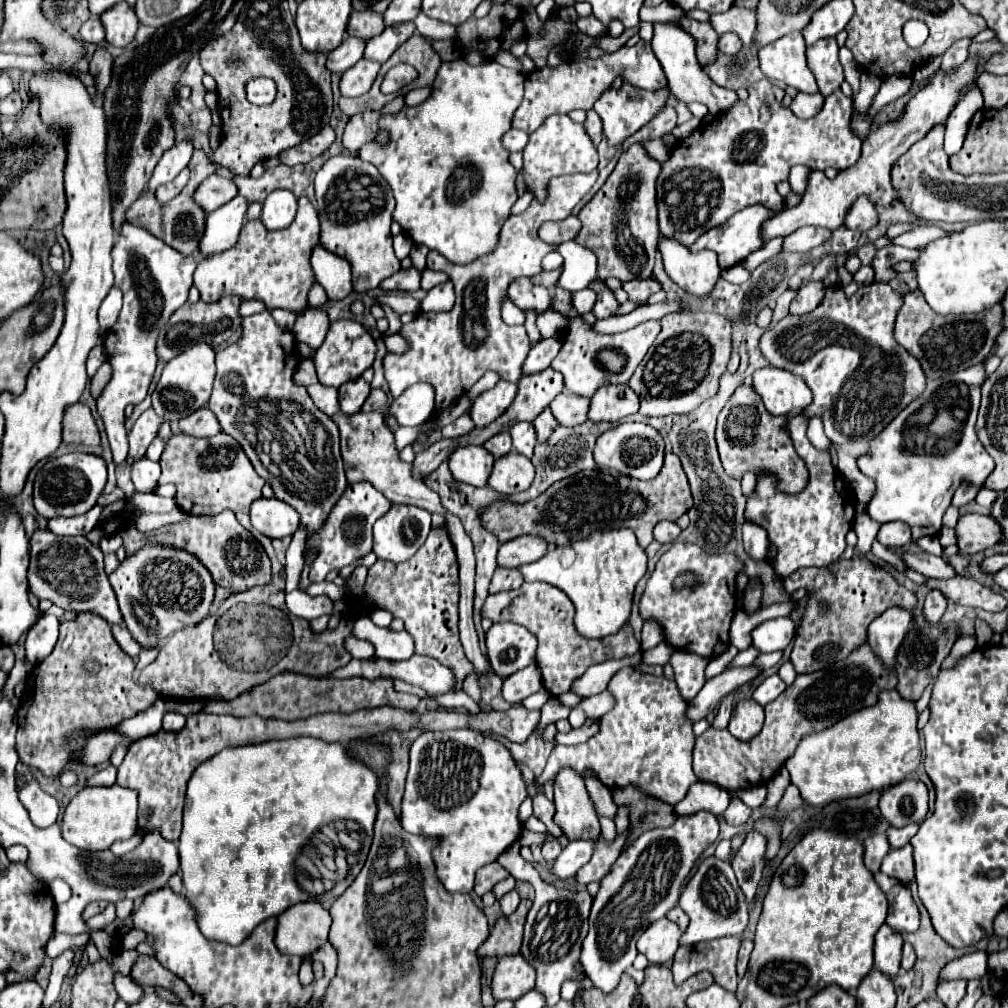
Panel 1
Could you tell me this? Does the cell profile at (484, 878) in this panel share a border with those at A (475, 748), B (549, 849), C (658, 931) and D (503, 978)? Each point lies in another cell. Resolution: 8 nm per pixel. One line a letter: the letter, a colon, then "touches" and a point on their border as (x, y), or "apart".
A: touches (477, 871)
B: apart
C: apart
D: apart

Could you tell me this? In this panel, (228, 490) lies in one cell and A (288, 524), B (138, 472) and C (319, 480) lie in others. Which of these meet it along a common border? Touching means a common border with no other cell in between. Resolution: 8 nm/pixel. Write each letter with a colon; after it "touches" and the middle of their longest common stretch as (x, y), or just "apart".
A: touches (252, 502)
B: touches (159, 473)
C: touches (245, 454)

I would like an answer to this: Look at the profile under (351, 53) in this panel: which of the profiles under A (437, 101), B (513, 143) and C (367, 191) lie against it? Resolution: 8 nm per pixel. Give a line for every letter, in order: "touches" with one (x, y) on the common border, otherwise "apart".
A: apart
B: apart
C: apart

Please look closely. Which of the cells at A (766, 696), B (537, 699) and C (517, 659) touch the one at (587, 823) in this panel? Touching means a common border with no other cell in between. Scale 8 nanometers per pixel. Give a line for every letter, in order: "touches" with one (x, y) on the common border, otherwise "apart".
A: apart
B: apart
C: apart

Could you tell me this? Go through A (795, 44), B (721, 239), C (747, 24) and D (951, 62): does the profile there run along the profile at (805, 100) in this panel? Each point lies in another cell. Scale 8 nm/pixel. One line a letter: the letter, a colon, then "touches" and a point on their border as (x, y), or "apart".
A: touches (808, 93)
B: apart
C: apart
D: apart

